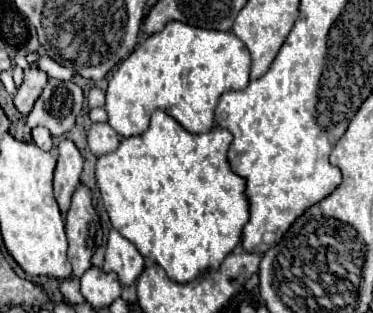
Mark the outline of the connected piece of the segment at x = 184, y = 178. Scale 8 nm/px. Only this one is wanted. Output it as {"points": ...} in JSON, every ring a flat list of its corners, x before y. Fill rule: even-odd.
{"points":[[156,110,152,114,152,120,150,120,150,128,140,134,140,136,130,136,130,138,124,138,120,148,98,158,98,164,96,164,96,182,100,186,100,196,102,196,102,202,104,202,104,208,110,216,110,222,112,226,128,240,132,240,136,244,136,248,140,250,140,254,144,258,150,258,152,262,160,264,168,278,170,280,176,280,178,284,184,284,184,282,190,282,190,280,196,280,198,276,210,272,212,268,218,268,220,266,220,260,224,260,224,256,228,256,242,240,242,228,244,224,248,222,248,196,246,196,246,180,236,174,232,168,230,168,230,160,228,160,228,148,230,148,230,142,232,142,232,134,226,130,226,128,214,128,210,132,204,132,204,134,192,134,188,130,184,130,170,114,162,112,162,110]]}

